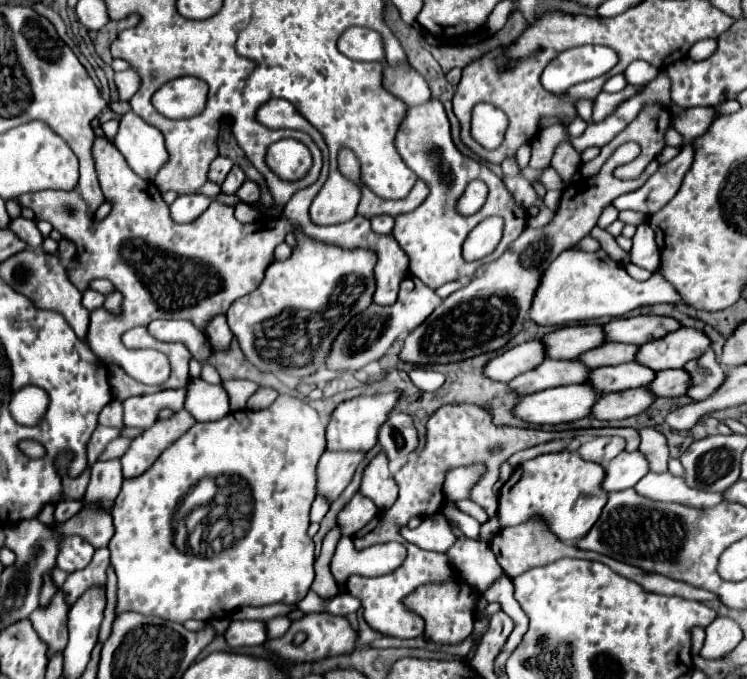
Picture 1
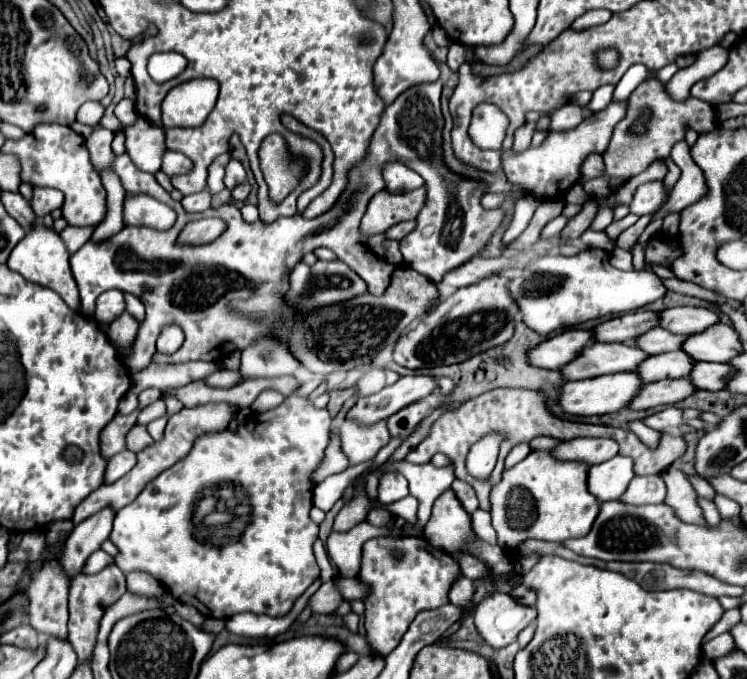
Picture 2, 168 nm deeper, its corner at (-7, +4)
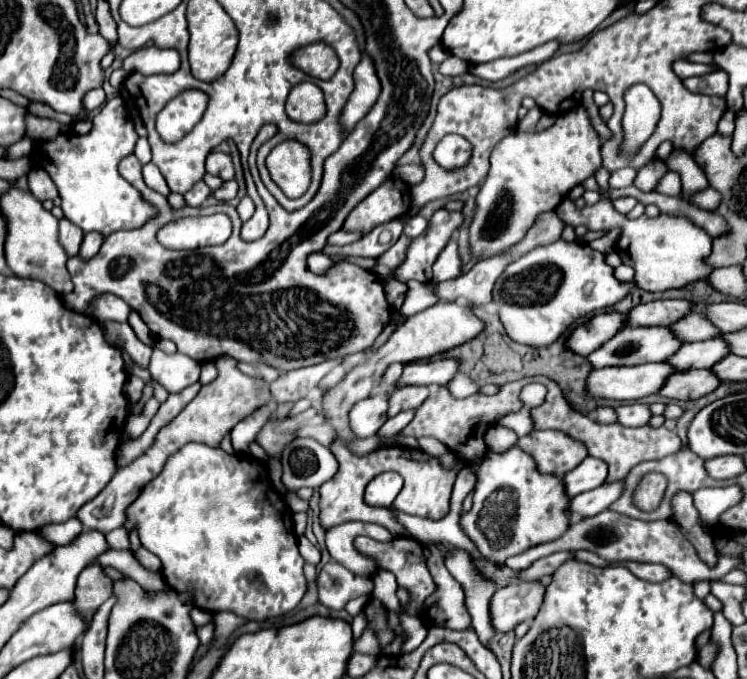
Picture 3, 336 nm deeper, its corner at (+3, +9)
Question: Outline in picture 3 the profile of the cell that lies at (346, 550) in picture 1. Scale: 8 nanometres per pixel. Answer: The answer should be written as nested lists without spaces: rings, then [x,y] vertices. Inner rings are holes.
[[[345,522],[327,530],[327,550],[331,558],[349,568],[353,574],[373,574],[377,570],[377,562],[373,558],[365,558],[361,552],[355,550],[353,542],[357,536],[369,536],[377,542],[393,540],[393,534],[379,524],[365,524],[365,522]]]

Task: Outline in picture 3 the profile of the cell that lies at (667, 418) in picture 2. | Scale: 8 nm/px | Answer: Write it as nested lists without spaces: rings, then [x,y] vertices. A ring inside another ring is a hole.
[[[633,402],[633,404],[623,404],[623,406],[615,406],[617,412],[617,422],[629,428],[637,428],[637,426],[645,426],[651,418],[649,406],[641,404],[641,402]]]

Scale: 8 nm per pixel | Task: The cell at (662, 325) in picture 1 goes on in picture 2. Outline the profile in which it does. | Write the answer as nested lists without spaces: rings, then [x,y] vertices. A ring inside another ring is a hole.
[[[699,307],[665,309],[659,317],[659,327],[675,331],[675,335],[695,335],[705,331],[713,323],[719,323],[719,315],[711,309],[699,309]]]

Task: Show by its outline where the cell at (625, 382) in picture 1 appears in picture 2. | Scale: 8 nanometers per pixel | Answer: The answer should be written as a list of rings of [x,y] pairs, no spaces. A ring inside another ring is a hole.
[[[671,351],[671,353],[647,357],[637,367],[637,373],[639,373],[643,383],[661,381],[661,379],[677,379],[677,377],[683,377],[683,375],[687,377],[693,363],[695,361],[689,355],[685,355],[683,351]]]

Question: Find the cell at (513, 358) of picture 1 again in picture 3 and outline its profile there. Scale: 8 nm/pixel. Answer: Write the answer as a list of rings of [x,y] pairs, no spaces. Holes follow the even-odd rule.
[[[619,312],[597,314],[571,334],[567,346],[575,354],[587,356],[599,346],[603,346],[609,338],[613,338],[613,334],[617,334],[621,328],[625,328],[625,324],[627,324],[625,314],[619,314]]]

